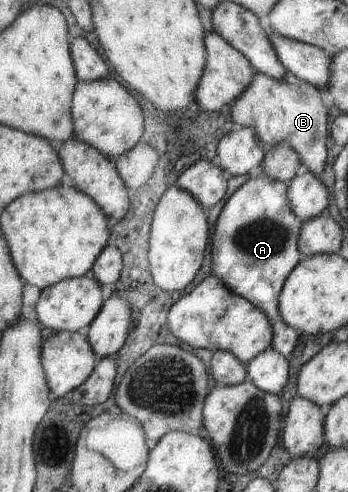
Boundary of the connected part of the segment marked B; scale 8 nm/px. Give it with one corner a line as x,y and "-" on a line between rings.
255,71
245,90
232,102
230,113
233,124
252,128
263,144
287,143
299,155
300,164
319,178
327,158
328,122
316,86
295,78
289,71
278,79

